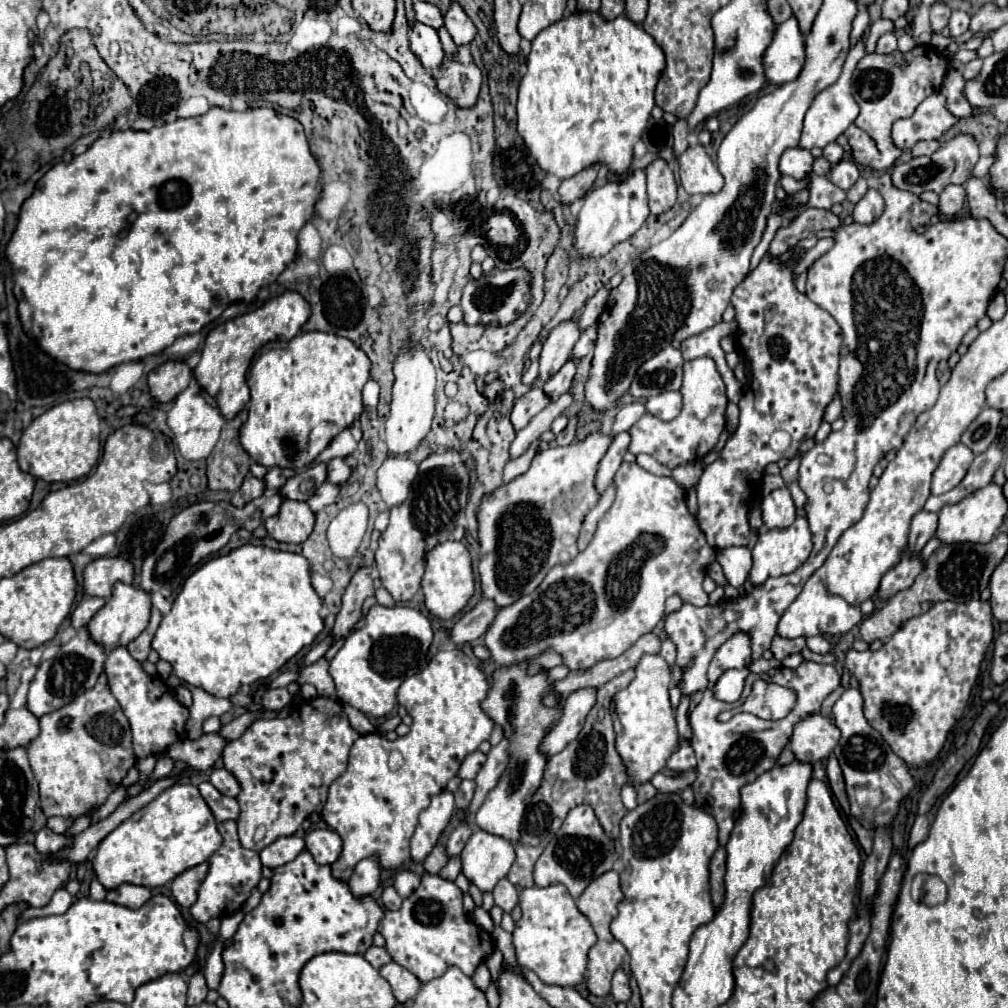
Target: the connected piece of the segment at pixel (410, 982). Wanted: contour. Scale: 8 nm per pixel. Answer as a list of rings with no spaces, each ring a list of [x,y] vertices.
[[[397,962],[385,964],[379,972],[381,972],[381,976],[391,984],[397,1002],[407,1002],[407,1000],[415,998],[415,994],[417,994],[419,988],[421,988],[421,982],[417,980],[417,976],[411,974],[407,968],[399,966]]]

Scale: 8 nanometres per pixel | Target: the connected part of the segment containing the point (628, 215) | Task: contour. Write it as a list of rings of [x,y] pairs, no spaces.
[[[635,170],[631,176],[609,182],[597,190],[591,190],[585,198],[583,208],[577,214],[575,222],[575,240],[573,240],[573,258],[601,258],[615,244],[631,238],[647,220],[647,190],[645,190],[645,172]]]

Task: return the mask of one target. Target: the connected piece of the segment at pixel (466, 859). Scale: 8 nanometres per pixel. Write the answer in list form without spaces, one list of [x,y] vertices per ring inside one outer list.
[[[475,830],[459,856],[465,878],[481,892],[491,892],[495,884],[507,876],[515,860],[515,848],[501,836]]]

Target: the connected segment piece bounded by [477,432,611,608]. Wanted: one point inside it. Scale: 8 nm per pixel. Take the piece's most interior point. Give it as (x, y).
(525, 528)

